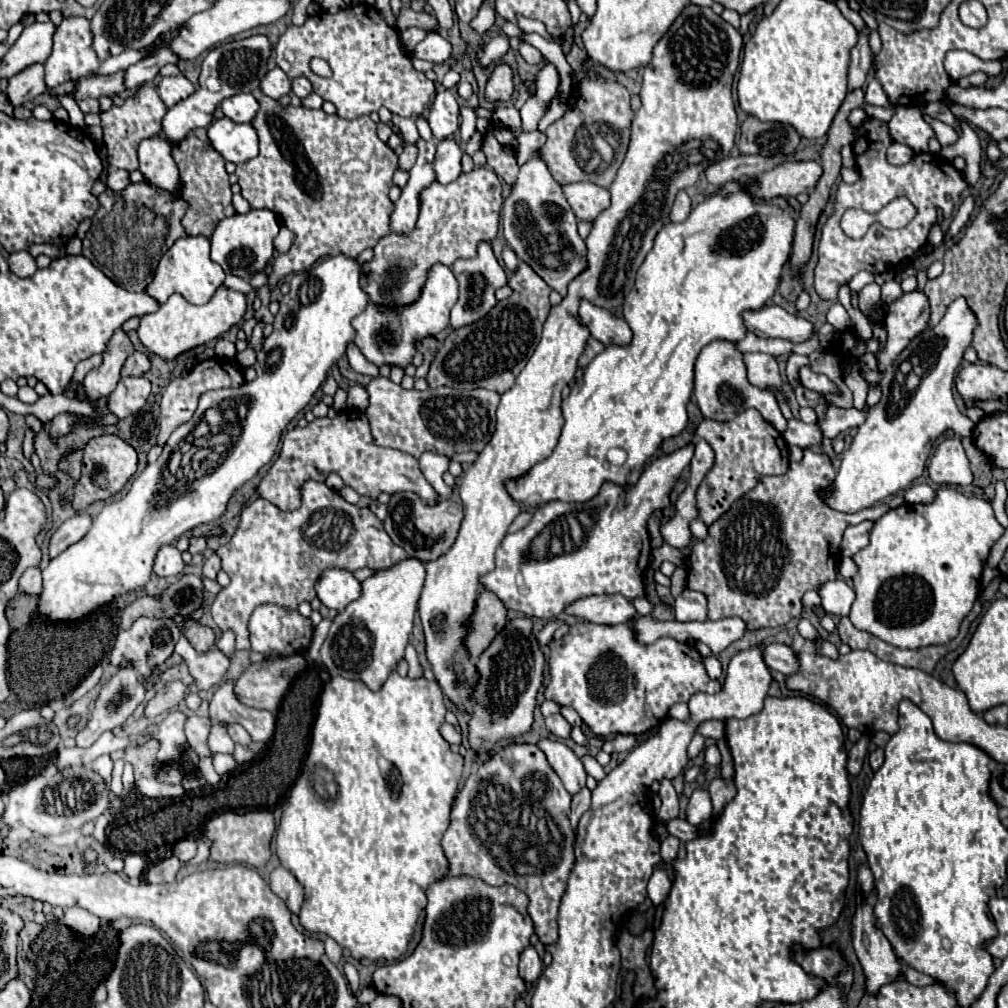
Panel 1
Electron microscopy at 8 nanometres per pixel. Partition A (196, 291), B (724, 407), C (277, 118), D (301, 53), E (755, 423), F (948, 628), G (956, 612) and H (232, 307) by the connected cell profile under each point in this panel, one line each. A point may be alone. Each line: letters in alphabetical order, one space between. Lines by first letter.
A
B
C
D
E
F G
H

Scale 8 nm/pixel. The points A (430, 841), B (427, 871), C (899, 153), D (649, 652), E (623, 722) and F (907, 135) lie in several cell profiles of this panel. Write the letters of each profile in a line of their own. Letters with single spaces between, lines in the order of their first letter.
A B
C
D E
F

